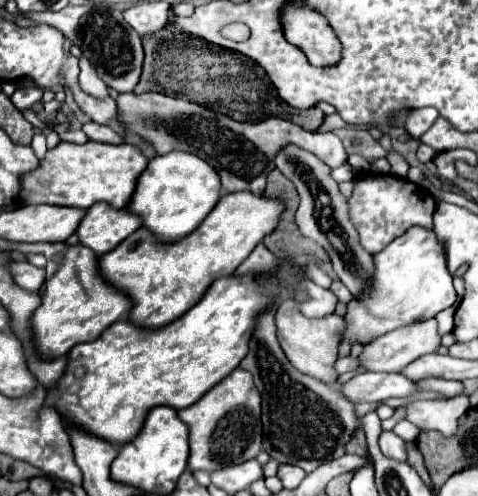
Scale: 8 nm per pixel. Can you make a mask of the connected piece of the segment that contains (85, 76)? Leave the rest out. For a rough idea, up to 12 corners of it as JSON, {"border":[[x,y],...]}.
{"border":[[86,57],[80,59],[80,89],[106,99],[108,87]]}

